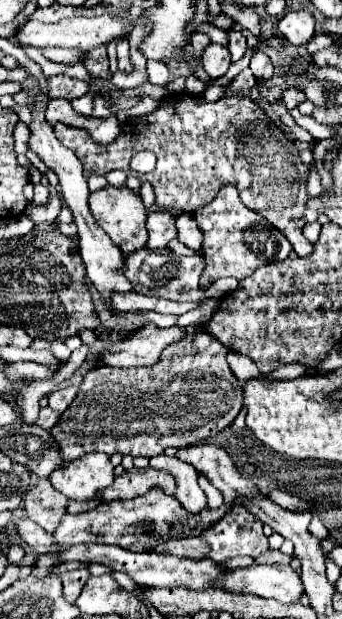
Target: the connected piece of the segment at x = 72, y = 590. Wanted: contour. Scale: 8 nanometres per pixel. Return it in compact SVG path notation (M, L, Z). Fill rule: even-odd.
M75 569L75 571L67 571L67 573L61 575L63 597L67 599L67 603L75 603L75 599L79 597L79 593L81 593L87 579L89 579L87 569Z

